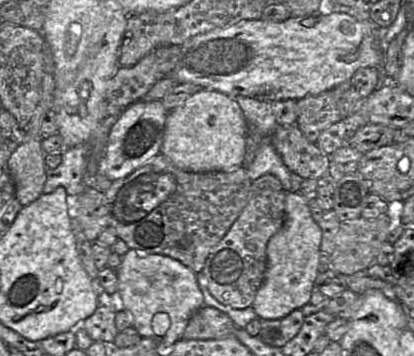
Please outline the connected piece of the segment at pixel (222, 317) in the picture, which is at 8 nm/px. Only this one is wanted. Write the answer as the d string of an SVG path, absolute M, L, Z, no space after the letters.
M204 305L190 318L183 333L186 340L209 340L235 336L237 326L224 312Z

